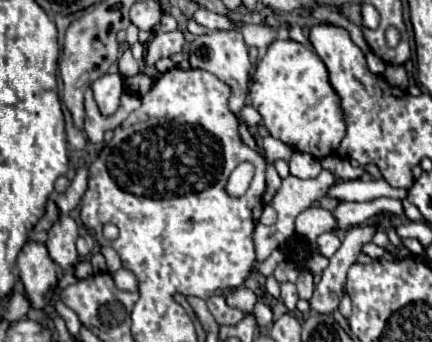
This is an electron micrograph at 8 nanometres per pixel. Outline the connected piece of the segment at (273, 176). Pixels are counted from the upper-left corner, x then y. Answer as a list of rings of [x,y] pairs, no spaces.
[[[267,164],[267,194],[263,194],[263,204],[271,204],[271,198],[277,194],[279,186],[281,186],[281,178],[277,170],[271,164]]]

